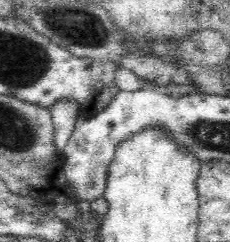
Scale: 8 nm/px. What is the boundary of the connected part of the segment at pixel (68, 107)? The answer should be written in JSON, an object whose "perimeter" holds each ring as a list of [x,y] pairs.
{"perimeter":[[[58,101],[49,108],[54,124],[55,155],[62,154],[75,123],[79,118],[79,106],[74,101]]]}

